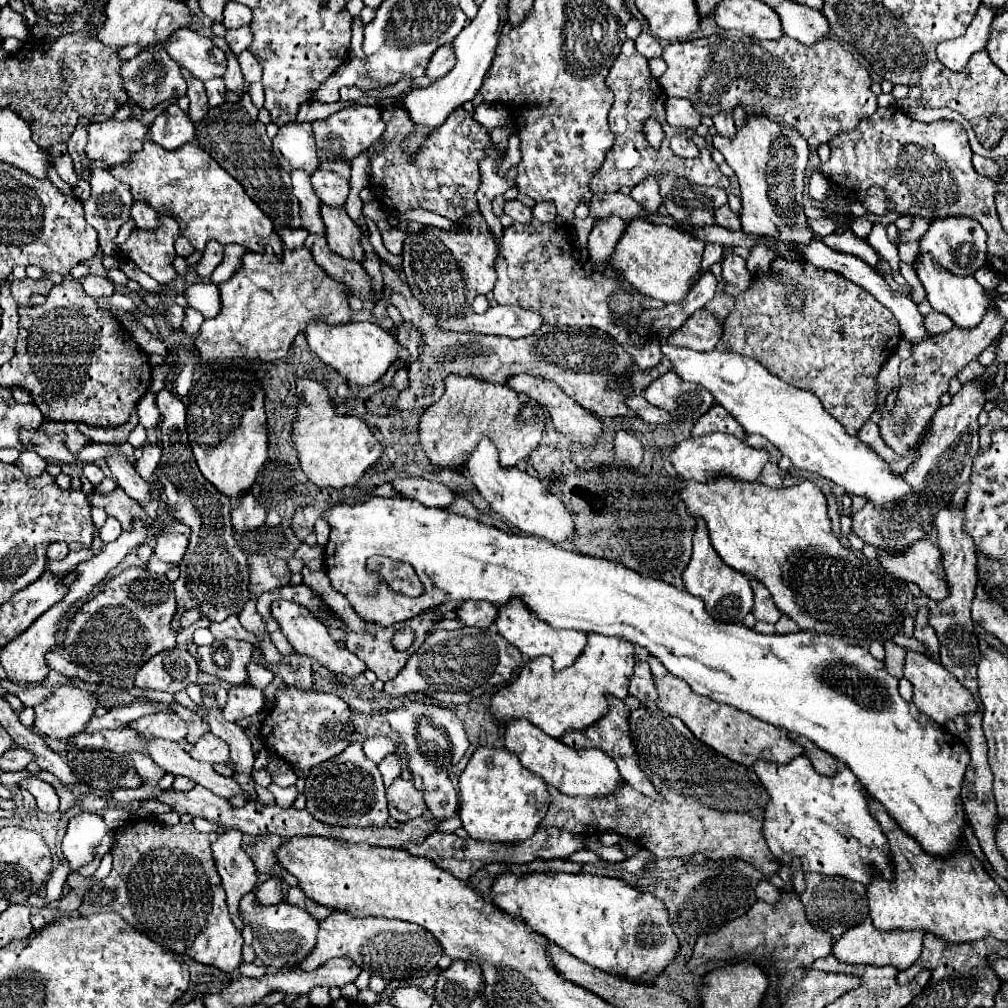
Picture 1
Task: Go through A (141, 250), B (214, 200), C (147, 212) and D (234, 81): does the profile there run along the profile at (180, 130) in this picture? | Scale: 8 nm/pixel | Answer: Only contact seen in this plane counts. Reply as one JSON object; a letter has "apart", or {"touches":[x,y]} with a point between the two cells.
{"A":"apart","B":{"touches":[171,149]},"C":"apart","D":"apart"}

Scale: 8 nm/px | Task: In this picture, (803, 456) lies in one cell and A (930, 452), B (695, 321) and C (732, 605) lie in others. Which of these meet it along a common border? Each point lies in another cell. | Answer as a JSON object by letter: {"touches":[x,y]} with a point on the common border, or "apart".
{"A":{"touches":[899,501]},"B":{"touches":[689,347]},"C":"apart"}

